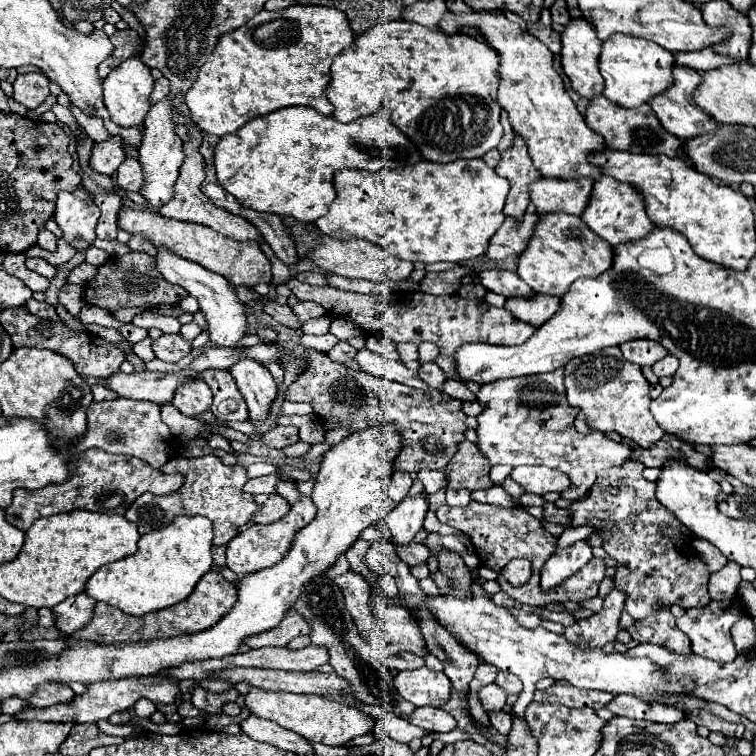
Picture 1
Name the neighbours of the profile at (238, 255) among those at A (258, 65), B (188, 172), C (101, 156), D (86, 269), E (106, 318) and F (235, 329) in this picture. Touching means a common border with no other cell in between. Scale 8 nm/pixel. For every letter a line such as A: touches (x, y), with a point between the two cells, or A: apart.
A: apart
B: touches (209, 228)
C: apart
D: apart
E: apart
F: touches (199, 264)

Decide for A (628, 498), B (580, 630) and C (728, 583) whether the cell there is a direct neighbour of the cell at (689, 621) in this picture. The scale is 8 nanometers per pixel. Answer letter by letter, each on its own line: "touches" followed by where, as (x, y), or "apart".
A: touches (698, 607)
B: apart
C: touches (724, 600)

